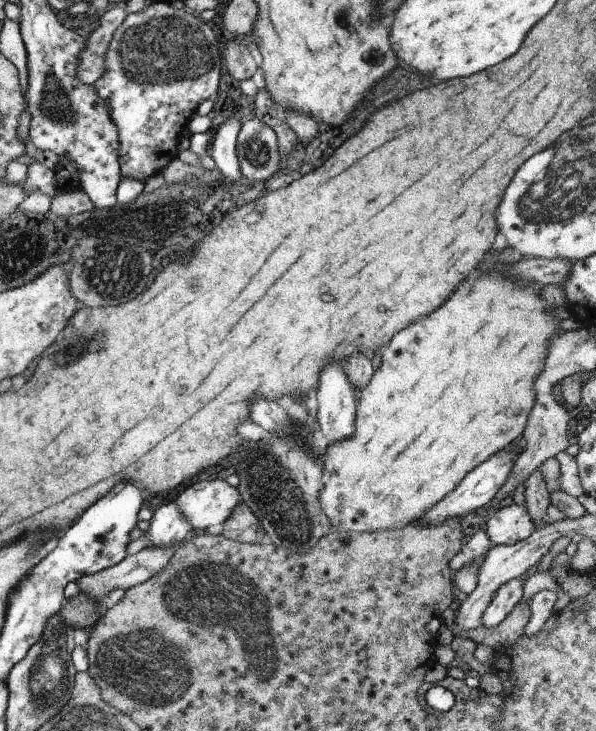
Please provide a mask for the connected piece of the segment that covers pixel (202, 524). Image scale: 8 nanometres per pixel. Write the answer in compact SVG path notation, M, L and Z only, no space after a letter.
M223 478L199 479L181 492L174 504L193 528L192 533L204 532L209 526L223 524L239 504L238 493Z

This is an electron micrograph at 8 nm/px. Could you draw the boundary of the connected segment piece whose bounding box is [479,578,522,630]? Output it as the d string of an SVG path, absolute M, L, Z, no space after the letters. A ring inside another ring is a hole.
M519 578L503 584L482 613L479 626L485 630L495 629L520 602L521 595L522 584Z

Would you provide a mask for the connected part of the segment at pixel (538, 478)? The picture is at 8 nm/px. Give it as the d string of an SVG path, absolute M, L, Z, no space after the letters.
M538 468L524 481L525 508L536 528L548 523L546 508L549 504L549 494L546 483Z

